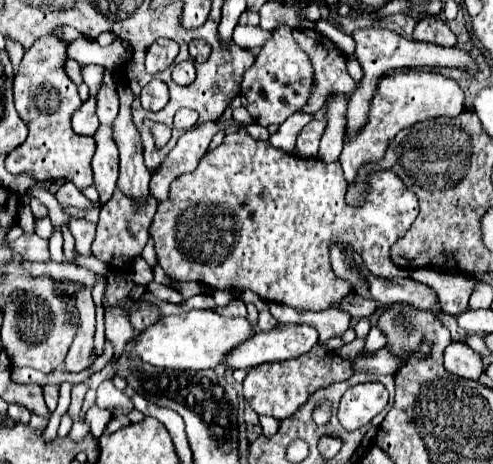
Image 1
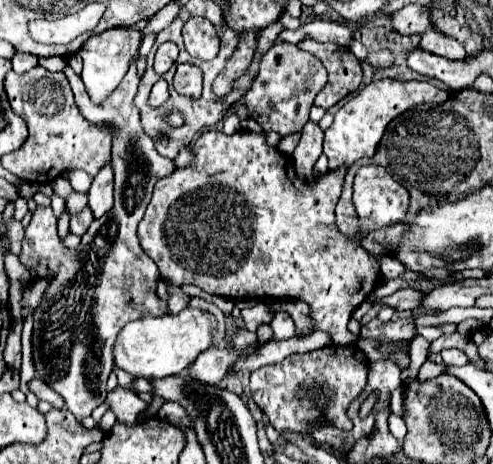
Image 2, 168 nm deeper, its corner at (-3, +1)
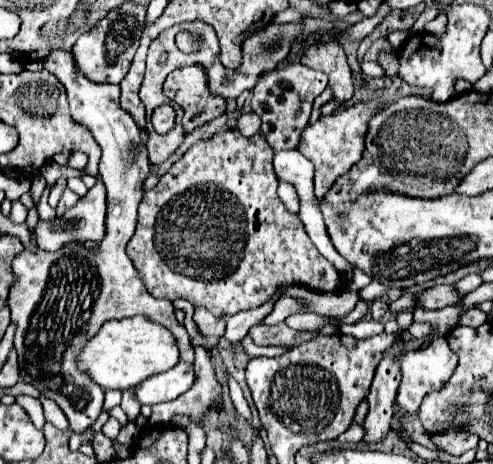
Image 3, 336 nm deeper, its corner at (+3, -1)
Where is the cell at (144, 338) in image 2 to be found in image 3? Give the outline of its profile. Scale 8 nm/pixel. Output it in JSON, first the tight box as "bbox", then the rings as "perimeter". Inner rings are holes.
{"bbox":[78,315,180,389],"perimeter":[[[144,315],[112,319],[96,333],[94,339],[84,345],[78,359],[78,367],[92,375],[92,379],[104,389],[130,389],[140,385],[144,379],[172,369],[180,361],[176,337],[160,323],[152,323]]]}

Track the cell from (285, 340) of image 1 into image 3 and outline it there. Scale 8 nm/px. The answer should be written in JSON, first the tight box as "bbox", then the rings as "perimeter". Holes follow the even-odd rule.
{"bbox":[136,361,196,405],"perimeter":[[[180,361],[176,367],[140,383],[140,387],[136,387],[136,397],[142,405],[172,401],[184,391],[188,391],[194,381],[196,381],[194,365]]]}

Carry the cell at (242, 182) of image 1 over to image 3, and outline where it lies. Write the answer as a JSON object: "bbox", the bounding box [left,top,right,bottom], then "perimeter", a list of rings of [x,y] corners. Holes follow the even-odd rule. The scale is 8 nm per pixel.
{"bbox":[128,131,346,317],"perimeter":[[[222,131],[216,133],[210,139],[200,139],[196,141],[184,155],[182,159],[178,159],[170,171],[166,175],[162,175],[160,183],[144,193],[144,199],[138,207],[138,225],[136,225],[136,233],[128,243],[128,255],[130,259],[136,263],[136,269],[140,271],[148,291],[154,297],[160,299],[176,299],[176,297],[184,297],[188,301],[192,301],[192,305],[202,305],[206,309],[210,309],[214,315],[222,315],[222,317],[230,317],[242,309],[254,309],[260,307],[262,303],[268,301],[268,297],[276,291],[278,285],[284,283],[296,283],[296,285],[306,285],[308,289],[320,291],[320,293],[334,293],[334,291],[344,291],[346,289],[346,281],[344,277],[336,271],[336,267],[318,253],[318,249],[314,247],[314,243],[310,241],[304,223],[300,221],[298,213],[290,213],[286,209],[286,205],[280,201],[278,197],[278,177],[274,173],[272,167],[272,155],[274,151],[268,147],[268,143],[264,143],[264,137],[260,133],[252,135],[252,137],[244,137],[240,131]]]}

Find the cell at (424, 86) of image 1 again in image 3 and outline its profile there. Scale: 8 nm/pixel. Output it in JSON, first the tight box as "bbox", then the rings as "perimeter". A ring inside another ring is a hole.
{"bbox":[298,99,388,199],"perimeter":[[[372,99],[372,101],[360,101],[352,107],[340,107],[332,115],[322,115],[314,125],[308,125],[302,135],[302,143],[298,145],[298,151],[308,157],[314,163],[316,175],[314,175],[314,193],[318,199],[322,199],[328,189],[334,185],[334,181],[348,173],[354,163],[358,163],[366,149],[366,133],[368,133],[368,121],[388,105],[384,99]]]}

